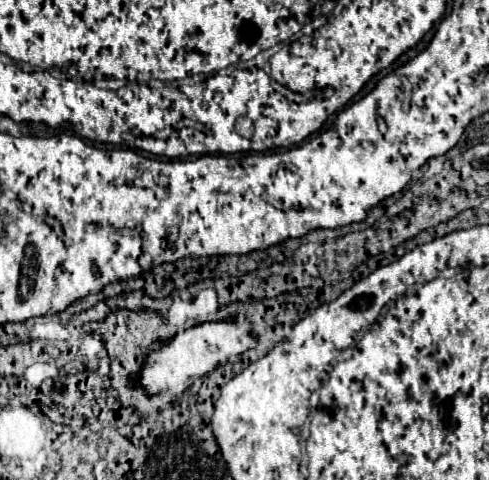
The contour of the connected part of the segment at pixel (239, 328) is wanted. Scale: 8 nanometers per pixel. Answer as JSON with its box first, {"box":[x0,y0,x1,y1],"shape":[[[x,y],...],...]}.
{"box":[140,319,252,401],"shape":[[[240,319],[230,323],[202,323],[180,335],[170,343],[156,343],[150,357],[140,369],[140,383],[148,395],[162,395],[168,401],[174,401],[184,389],[192,385],[192,379],[212,371],[216,365],[226,363],[232,355],[242,355],[252,347],[250,329]]]}

